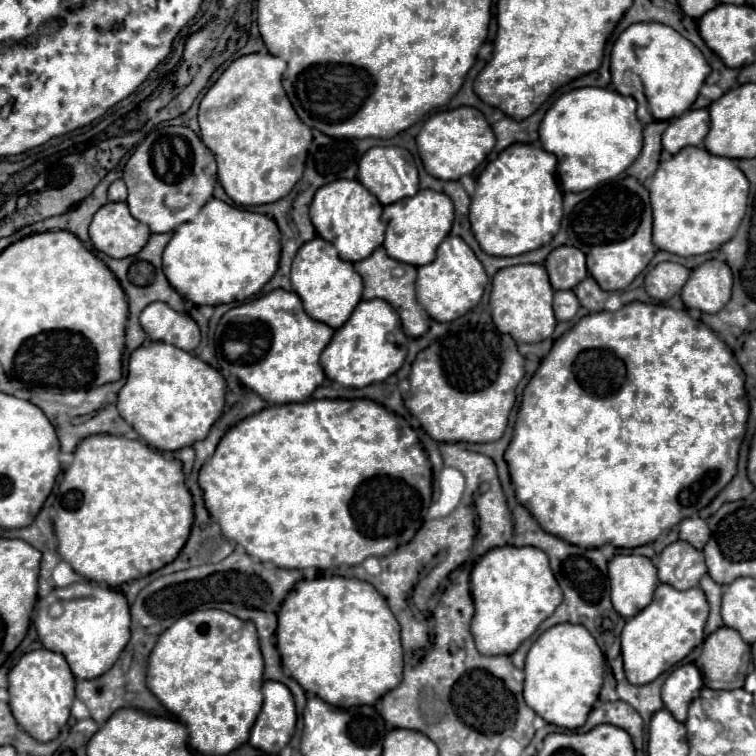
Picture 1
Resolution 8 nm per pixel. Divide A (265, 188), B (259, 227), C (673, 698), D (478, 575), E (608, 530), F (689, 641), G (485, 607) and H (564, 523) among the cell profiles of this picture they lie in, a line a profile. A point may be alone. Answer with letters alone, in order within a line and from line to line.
A
B
C
D G
E H
F

